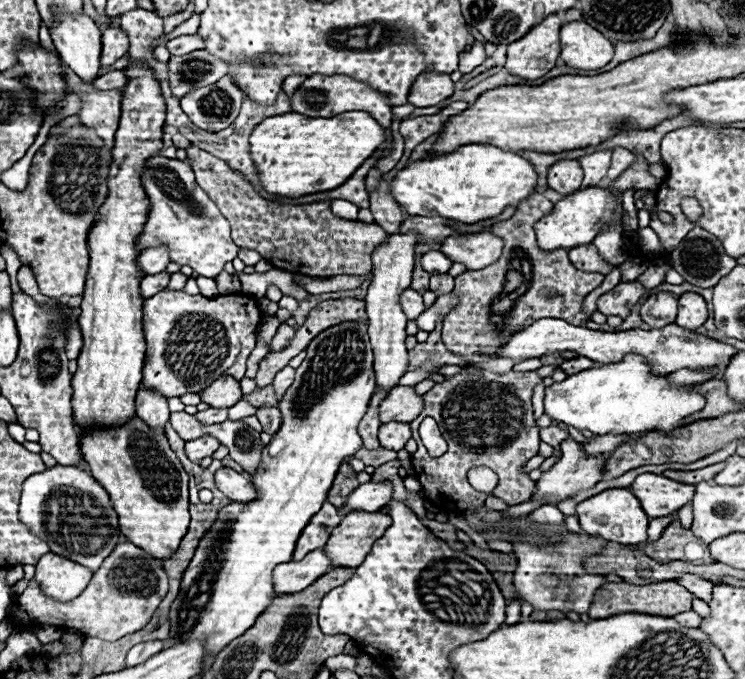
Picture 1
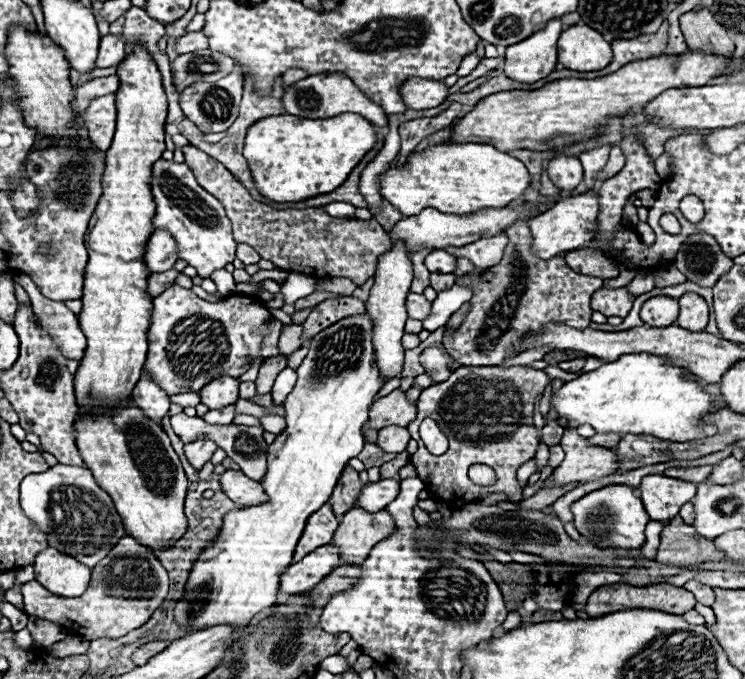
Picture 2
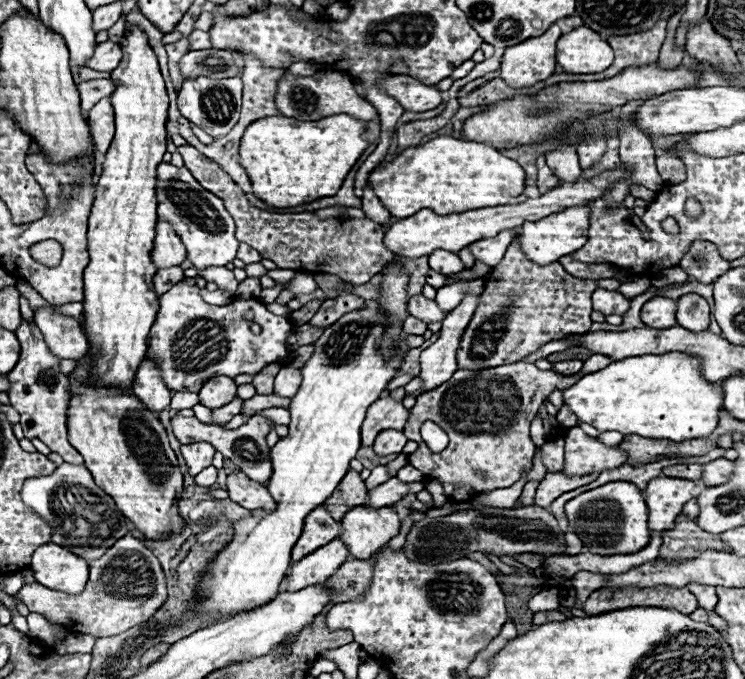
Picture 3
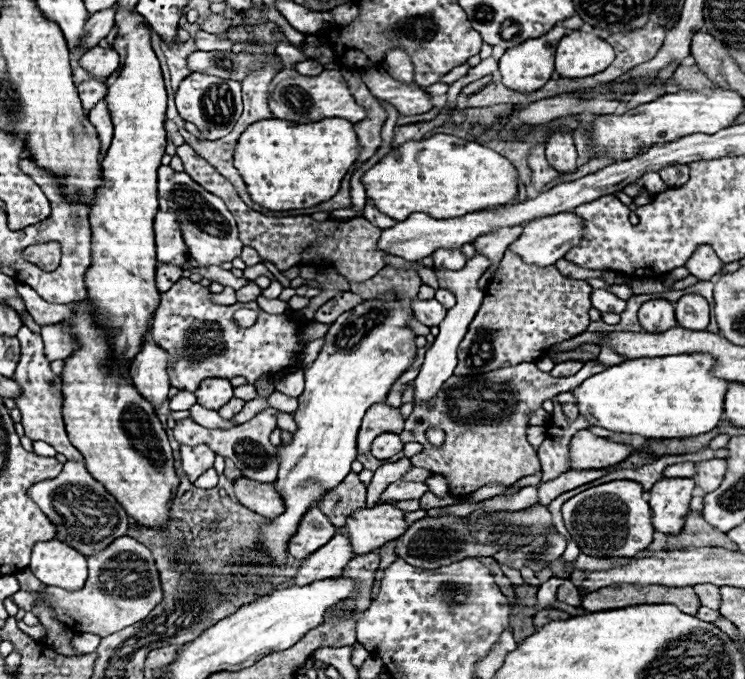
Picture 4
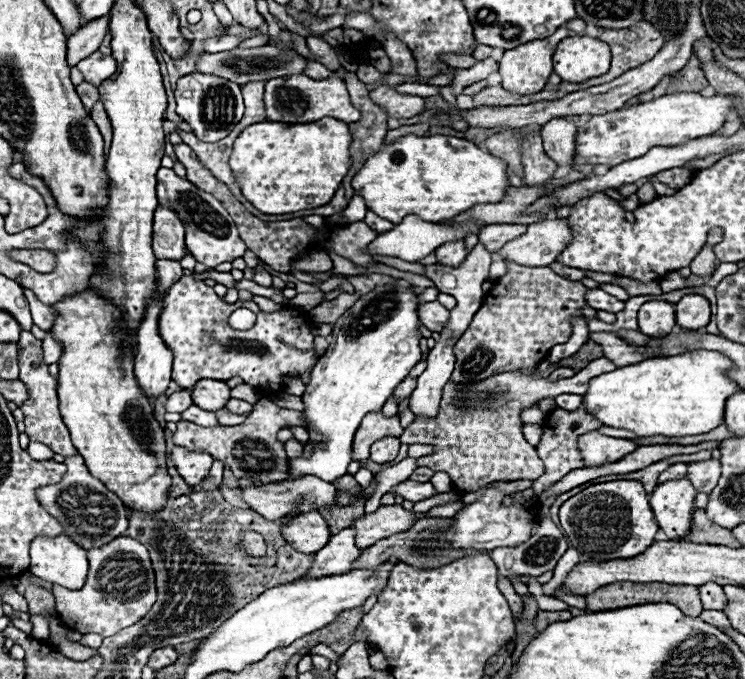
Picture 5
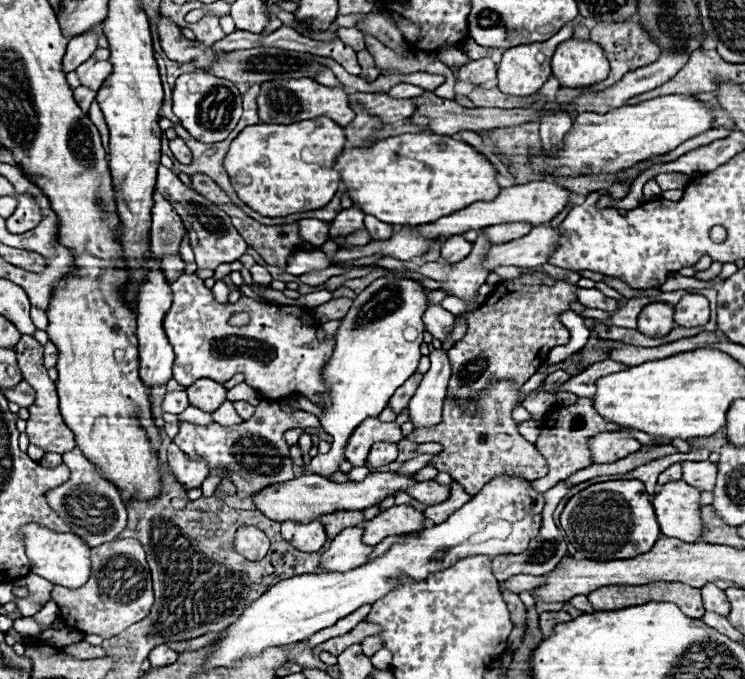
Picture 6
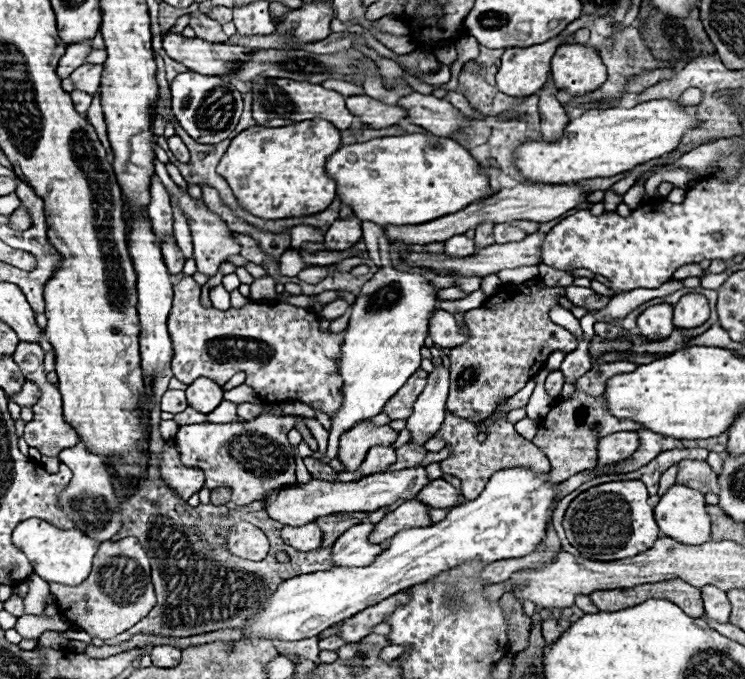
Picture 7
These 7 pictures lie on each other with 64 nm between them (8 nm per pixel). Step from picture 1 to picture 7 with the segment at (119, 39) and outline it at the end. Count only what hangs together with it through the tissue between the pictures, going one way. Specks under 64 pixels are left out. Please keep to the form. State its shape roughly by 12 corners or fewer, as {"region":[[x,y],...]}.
{"region":[[82,64],[72,78],[76,90],[96,94],[102,66]]}

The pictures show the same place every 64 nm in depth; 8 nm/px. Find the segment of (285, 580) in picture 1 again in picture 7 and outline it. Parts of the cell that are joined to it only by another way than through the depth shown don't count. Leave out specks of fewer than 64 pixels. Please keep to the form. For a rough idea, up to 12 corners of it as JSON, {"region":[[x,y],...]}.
{"region":[[374,524],[346,530],[332,546],[336,566],[368,566],[386,548],[368,536]]}

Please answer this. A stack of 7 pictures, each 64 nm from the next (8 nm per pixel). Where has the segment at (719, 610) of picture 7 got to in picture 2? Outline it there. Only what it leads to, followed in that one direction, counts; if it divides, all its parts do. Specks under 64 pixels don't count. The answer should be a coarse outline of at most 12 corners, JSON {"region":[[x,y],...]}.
{"region":[[686,582],[684,588],[700,604],[712,606],[716,600],[712,588],[700,582]]}

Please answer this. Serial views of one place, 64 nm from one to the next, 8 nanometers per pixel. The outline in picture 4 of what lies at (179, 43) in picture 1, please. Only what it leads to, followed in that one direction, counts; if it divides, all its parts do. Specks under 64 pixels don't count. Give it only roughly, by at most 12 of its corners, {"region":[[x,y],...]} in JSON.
{"region":[[198,32],[196,46],[204,52],[232,50],[234,42]]}

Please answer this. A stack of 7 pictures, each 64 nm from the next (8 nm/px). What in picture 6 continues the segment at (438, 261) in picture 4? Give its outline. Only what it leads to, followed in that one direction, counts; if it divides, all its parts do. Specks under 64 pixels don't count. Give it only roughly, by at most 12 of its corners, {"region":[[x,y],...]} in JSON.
{"region":[[464,236],[446,238],[442,258],[450,264],[464,260],[472,244]]}

